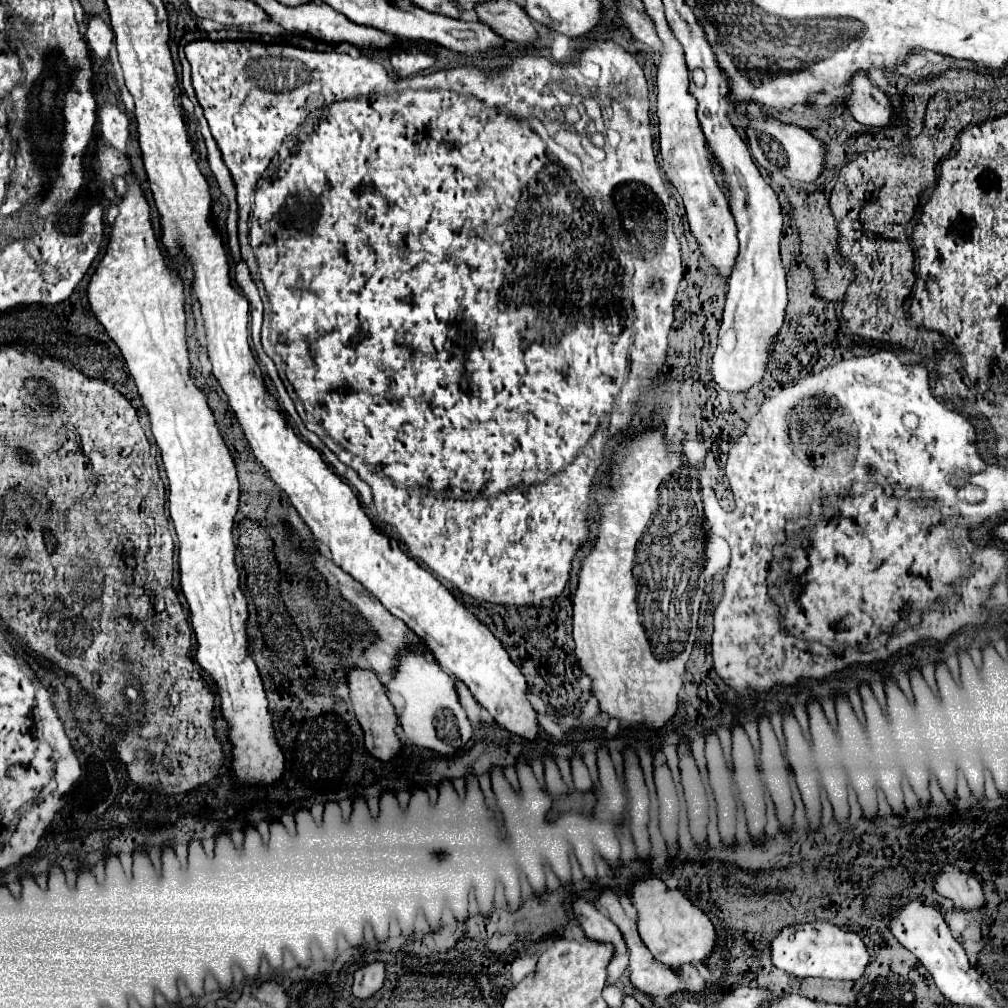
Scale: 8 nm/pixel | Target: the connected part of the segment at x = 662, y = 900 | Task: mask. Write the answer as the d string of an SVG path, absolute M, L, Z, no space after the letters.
M639 879L631 887L631 905L637 909L637 929L641 941L653 953L655 959L669 967L679 967L681 963L705 961L713 953L715 927L709 917L699 911L679 889L669 889L661 879Z

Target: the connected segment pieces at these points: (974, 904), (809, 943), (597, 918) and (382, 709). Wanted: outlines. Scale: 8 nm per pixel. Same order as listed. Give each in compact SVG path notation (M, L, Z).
M945 865L933 875L933 887L939 895L951 899L961 909L977 909L983 905L983 891L975 877L963 873L959 867Z
M827 921L787 925L769 943L771 963L795 977L823 977L823 979L859 979L869 963L869 953L861 937L853 931L845 931Z
M575 899L573 915L589 939L595 939L601 943L603 941L611 943L615 947L615 955L625 953L625 941L621 937L621 931L615 927L615 923L607 915L597 911L593 903L589 903L585 899Z
M353 669L349 673L349 697L353 701L353 707L355 707L355 715L365 731L365 747L367 751L377 757L379 761L391 761L395 755L401 753L403 749L403 743L399 739L399 735L395 733L395 727L399 725L397 721L397 713L385 693L385 687L381 685L381 681L377 679L377 675L373 671L367 671L367 669Z

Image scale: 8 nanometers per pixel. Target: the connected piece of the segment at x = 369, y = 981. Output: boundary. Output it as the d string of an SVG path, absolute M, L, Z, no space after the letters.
M381 961L367 963L355 971L353 995L359 999L369 999L375 991L381 989L383 981L385 981L385 963Z

